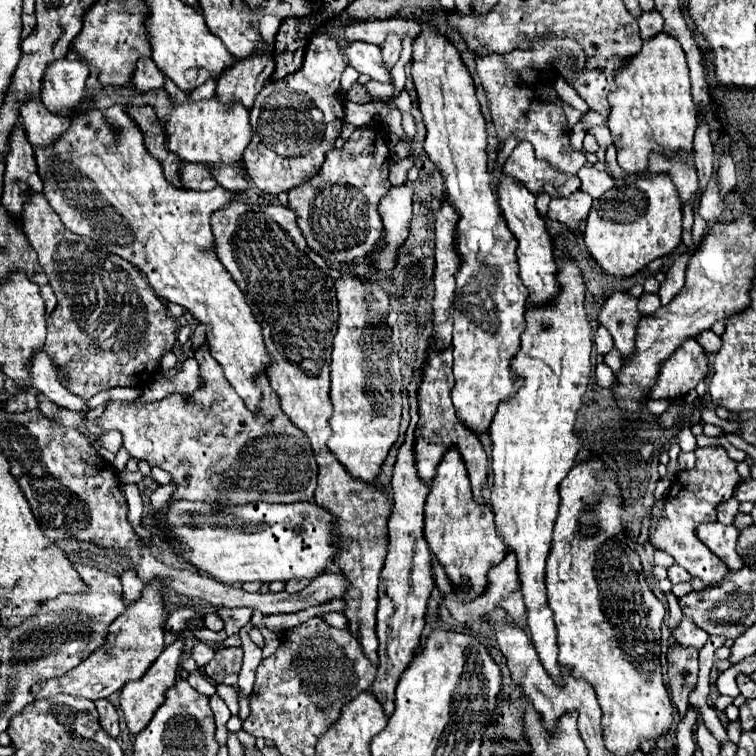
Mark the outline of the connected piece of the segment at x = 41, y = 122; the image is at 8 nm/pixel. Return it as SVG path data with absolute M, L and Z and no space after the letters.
M32 94L22 102L20 120L32 146L54 144L54 140L70 128L70 116L52 114L40 100L40 94Z

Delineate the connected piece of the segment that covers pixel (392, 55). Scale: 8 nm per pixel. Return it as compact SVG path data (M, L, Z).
M386 36L386 42L384 42L384 46L382 46L382 60L386 60L386 64L388 64L388 68L392 68L396 62L398 62L398 58L400 58L400 50L402 50L402 46L400 46L400 38L398 36Z

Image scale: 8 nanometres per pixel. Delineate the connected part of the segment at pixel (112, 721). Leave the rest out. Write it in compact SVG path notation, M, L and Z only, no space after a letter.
M98 700L94 702L96 704L96 710L100 714L100 724L102 728L110 734L110 736L118 736L120 728L118 728L118 710L114 708L114 704L110 700Z

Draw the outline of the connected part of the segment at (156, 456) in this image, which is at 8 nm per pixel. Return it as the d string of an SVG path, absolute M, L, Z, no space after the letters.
M202 344L194 358L200 364L200 378L202 384L196 388L194 394L170 394L158 402L142 404L134 402L116 402L110 400L104 416L100 418L100 426L108 430L120 430L124 436L124 448L130 456L138 460L146 460L150 466L158 466L172 476L172 484L176 486L168 506L178 500L190 502L218 502L218 504L250 504L250 502L298 502L298 500L312 500L316 490L316 472L318 464L314 458L314 450L310 446L308 436L298 430L290 418L282 412L278 404L278 394L270 388L270 380L264 374L254 376L256 388L262 390L262 400L258 406L258 414L250 412L244 400L230 388L228 380L222 376L222 366L212 358L208 344Z

